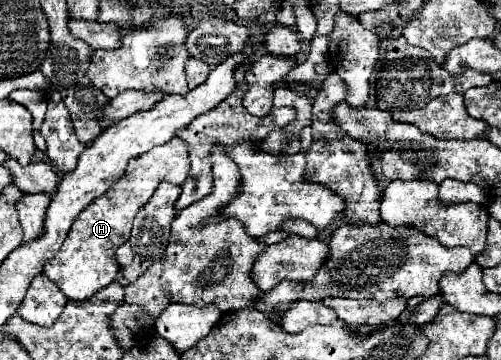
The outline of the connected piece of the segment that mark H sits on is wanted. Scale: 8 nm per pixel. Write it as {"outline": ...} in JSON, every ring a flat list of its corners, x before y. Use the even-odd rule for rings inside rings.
{"outline":[[171,138,167,144,155,146,151,148,151,152,129,160,123,178,119,178,119,182,115,182,115,186,111,186,107,194,95,198,95,202,91,202,91,206,87,206,87,210,79,214,63,246,59,248,55,258,51,258,45,264,43,270,69,300,87,300,117,278,119,274,119,264,115,260,117,246,129,240,131,224,139,206,143,206,143,202,151,198,159,182,167,180,183,184,189,172,187,150,189,150,187,142,183,142,181,138]]}

